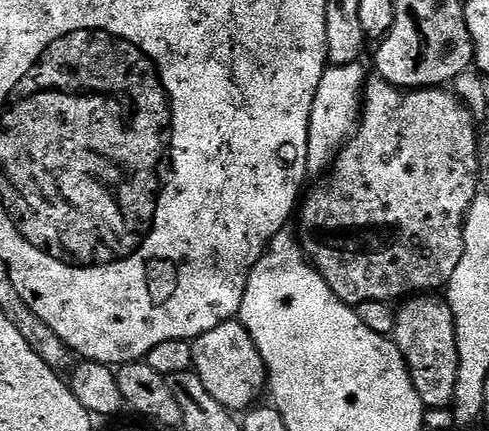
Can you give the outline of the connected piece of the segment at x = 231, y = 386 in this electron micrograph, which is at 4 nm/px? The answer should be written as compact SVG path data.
M231 319L223 325L212 327L212 331L189 342L189 347L192 373L198 376L203 391L214 400L215 406L227 411L246 411L257 402L254 400L264 386L262 361L250 341L250 334L237 320Z

